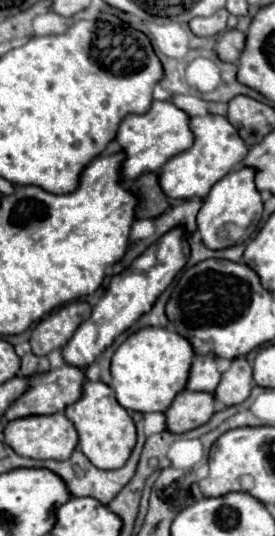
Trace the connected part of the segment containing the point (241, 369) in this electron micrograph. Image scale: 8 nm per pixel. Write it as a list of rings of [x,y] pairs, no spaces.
[[[234,358],[230,368],[222,374],[222,382],[214,390],[216,400],[224,402],[226,406],[240,404],[250,396],[252,382],[252,364],[246,358]]]

